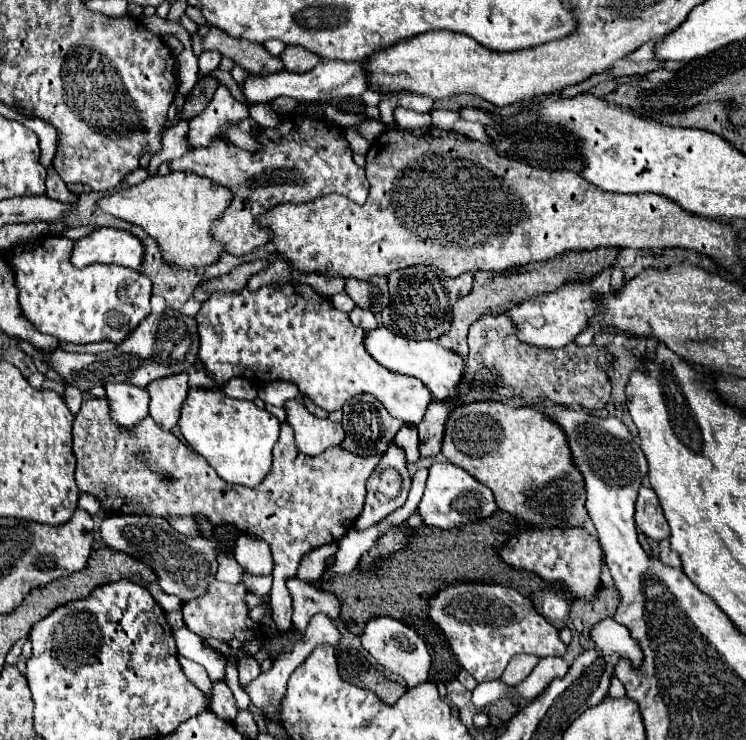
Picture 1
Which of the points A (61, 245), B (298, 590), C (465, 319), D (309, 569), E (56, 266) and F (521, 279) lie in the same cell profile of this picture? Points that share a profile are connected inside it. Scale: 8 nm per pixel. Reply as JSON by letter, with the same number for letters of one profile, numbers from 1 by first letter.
{"A":1,"B":2,"C":3,"D":4,"E":1,"F":3}

